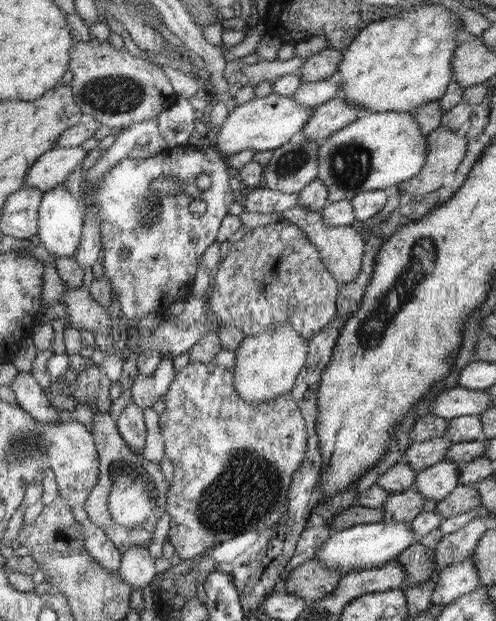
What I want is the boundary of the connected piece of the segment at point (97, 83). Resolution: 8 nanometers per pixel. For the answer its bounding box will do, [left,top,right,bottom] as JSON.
[69,41,178,128]

